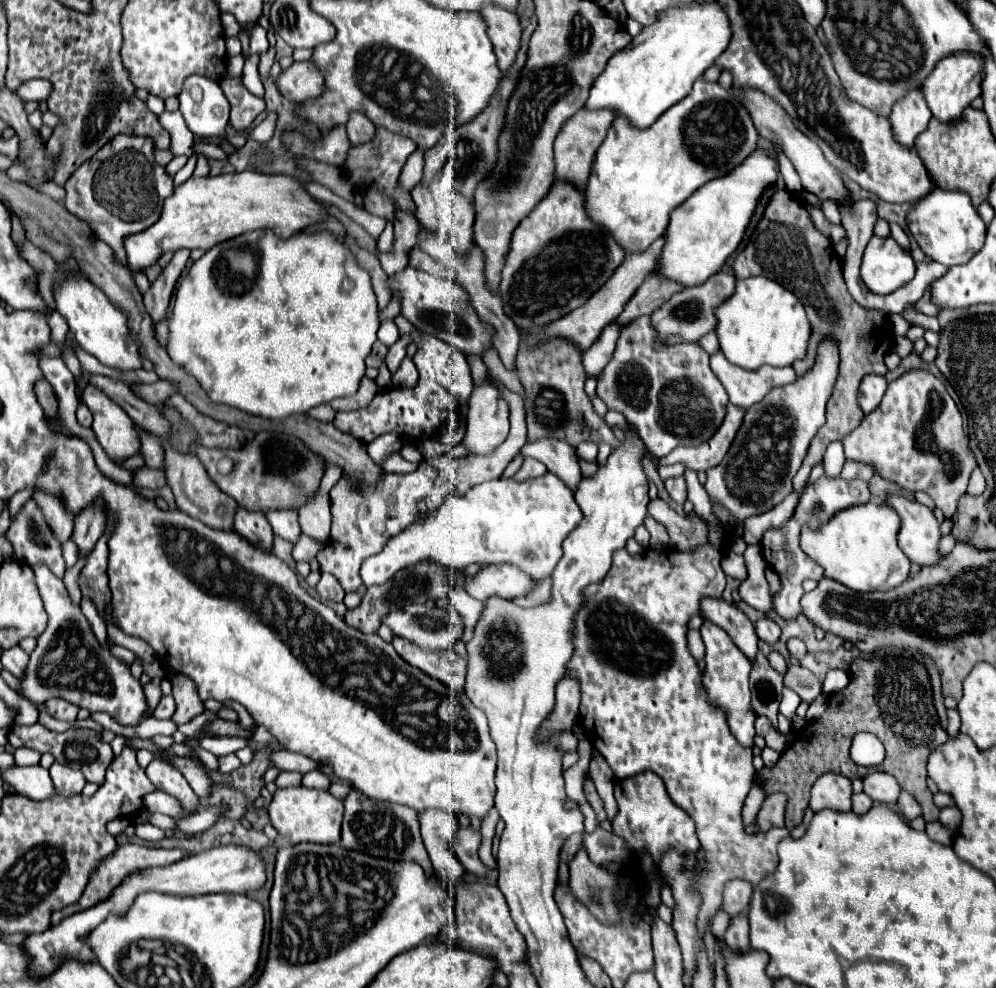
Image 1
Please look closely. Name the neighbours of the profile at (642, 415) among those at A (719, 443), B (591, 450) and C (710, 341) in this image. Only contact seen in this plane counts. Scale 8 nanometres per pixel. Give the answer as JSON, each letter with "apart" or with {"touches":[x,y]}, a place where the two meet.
{"A":{"touches":[701,442]},"B":"apart","C":{"touches":[703,348]}}

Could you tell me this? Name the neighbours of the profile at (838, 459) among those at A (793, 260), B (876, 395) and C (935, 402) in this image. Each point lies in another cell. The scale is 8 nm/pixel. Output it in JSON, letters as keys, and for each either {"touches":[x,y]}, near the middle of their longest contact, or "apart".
{"A":{"touches":[826,448]},"B":"apart","C":{"touches":[843,450]}}

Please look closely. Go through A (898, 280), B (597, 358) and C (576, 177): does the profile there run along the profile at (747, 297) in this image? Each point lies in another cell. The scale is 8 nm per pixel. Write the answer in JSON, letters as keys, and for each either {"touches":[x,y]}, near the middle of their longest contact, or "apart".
{"A":"apart","B":"apart","C":"apart"}

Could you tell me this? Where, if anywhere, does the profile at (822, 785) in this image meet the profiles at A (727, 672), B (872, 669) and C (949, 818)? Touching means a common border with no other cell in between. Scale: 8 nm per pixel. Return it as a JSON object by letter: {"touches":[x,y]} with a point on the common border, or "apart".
{"A":"apart","B":{"touches":[822,775]},"C":"apart"}

